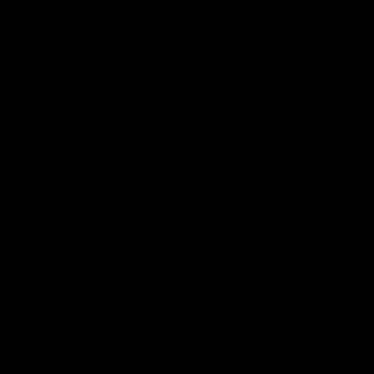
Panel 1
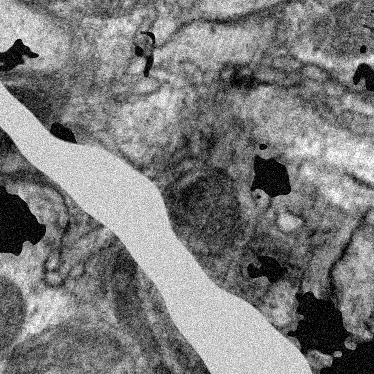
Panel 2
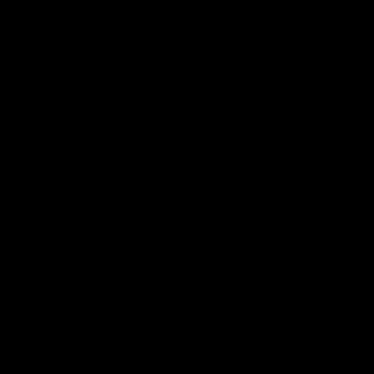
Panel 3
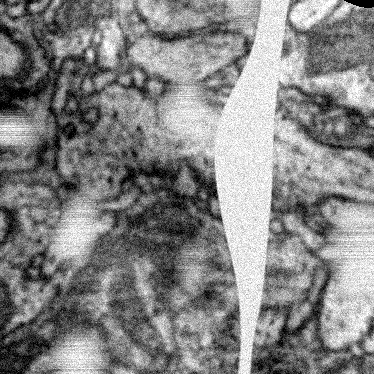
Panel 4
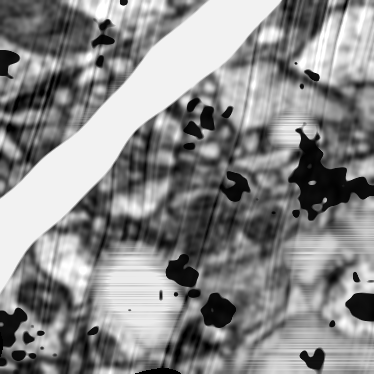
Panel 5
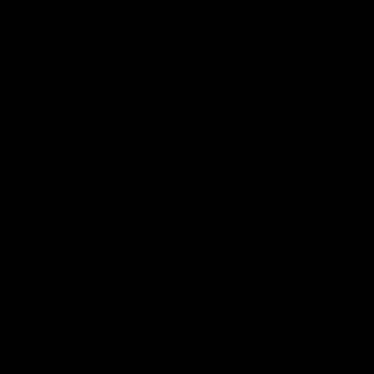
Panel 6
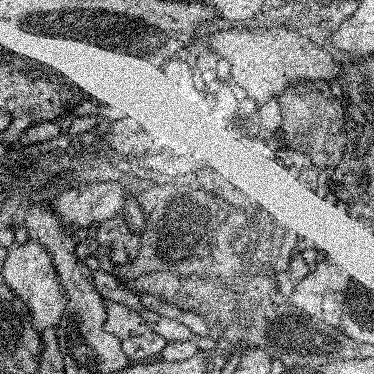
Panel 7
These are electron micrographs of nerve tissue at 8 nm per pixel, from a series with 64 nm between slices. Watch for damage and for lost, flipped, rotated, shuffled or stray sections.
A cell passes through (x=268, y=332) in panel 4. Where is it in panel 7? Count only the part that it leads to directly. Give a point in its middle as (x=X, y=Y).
(x=139, y=344)

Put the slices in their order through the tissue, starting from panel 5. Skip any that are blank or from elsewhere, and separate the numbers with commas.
5, 7, 2, 4

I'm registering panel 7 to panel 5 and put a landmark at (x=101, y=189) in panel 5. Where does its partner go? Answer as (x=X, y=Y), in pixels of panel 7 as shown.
(x=72, y=188)

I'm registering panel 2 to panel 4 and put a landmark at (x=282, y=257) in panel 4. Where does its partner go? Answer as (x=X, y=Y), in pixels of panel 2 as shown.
(x=287, y=240)

